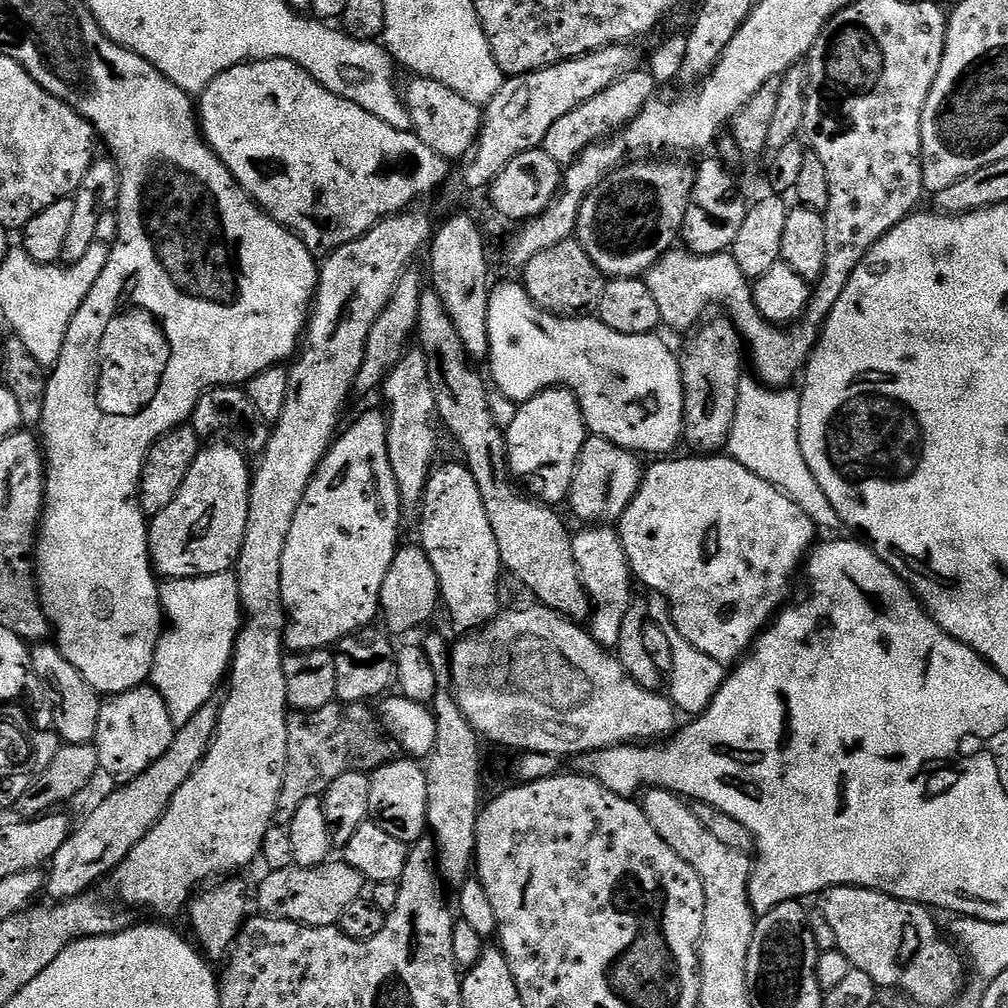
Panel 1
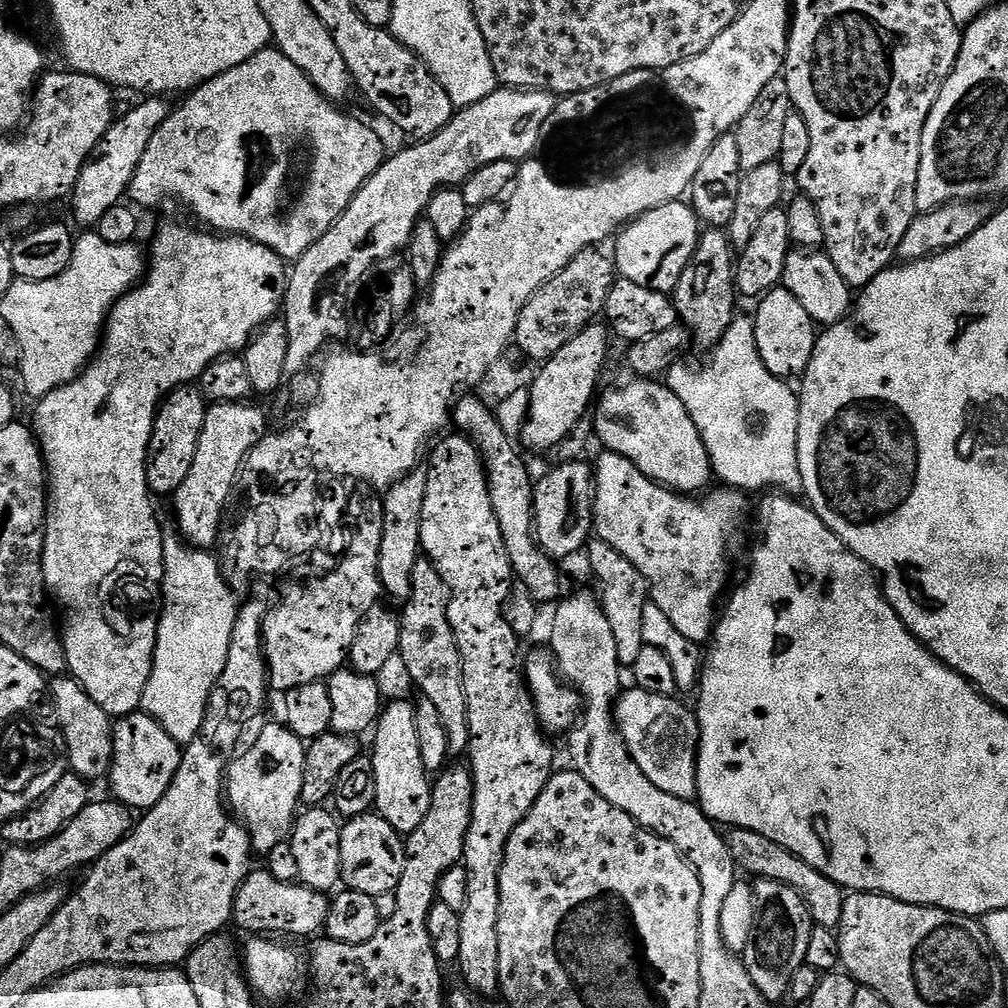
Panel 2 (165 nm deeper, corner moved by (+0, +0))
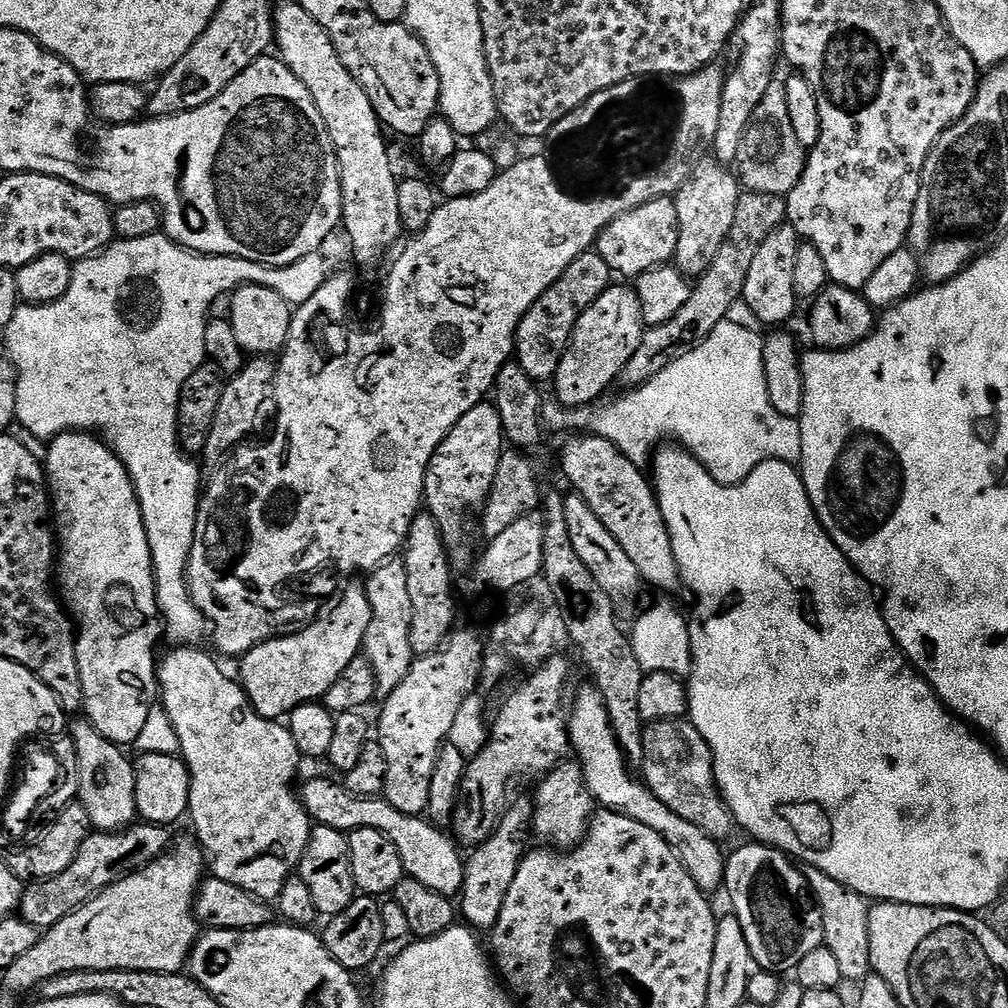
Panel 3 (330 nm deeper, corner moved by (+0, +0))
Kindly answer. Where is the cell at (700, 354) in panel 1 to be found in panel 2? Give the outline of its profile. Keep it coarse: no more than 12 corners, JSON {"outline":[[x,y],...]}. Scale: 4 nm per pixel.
{"outline":[[727,231],[701,235],[671,297],[691,343],[715,348],[738,312]]}

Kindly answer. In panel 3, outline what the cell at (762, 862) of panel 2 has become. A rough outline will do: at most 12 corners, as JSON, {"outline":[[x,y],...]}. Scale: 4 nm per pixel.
{"outline":[[804,864],[842,981],[872,972],[870,904]]}

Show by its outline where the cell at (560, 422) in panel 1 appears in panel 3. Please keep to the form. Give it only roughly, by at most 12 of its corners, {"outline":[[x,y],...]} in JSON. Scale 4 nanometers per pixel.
{"outline":[[613,283],[578,318],[555,399],[597,403],[645,331],[635,287]]}

